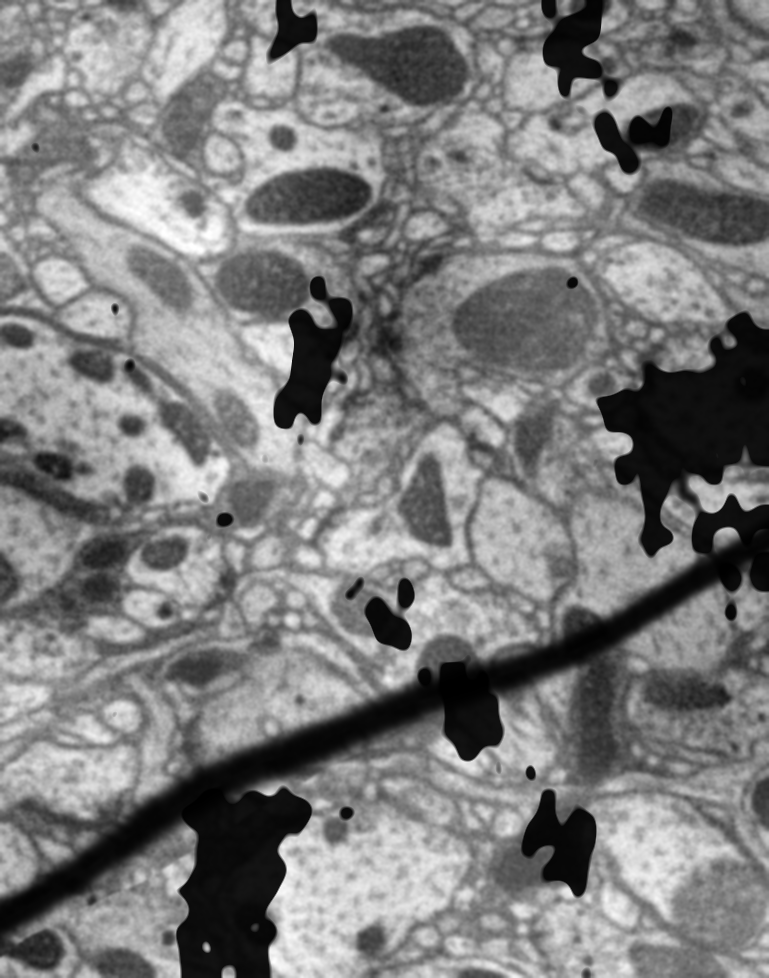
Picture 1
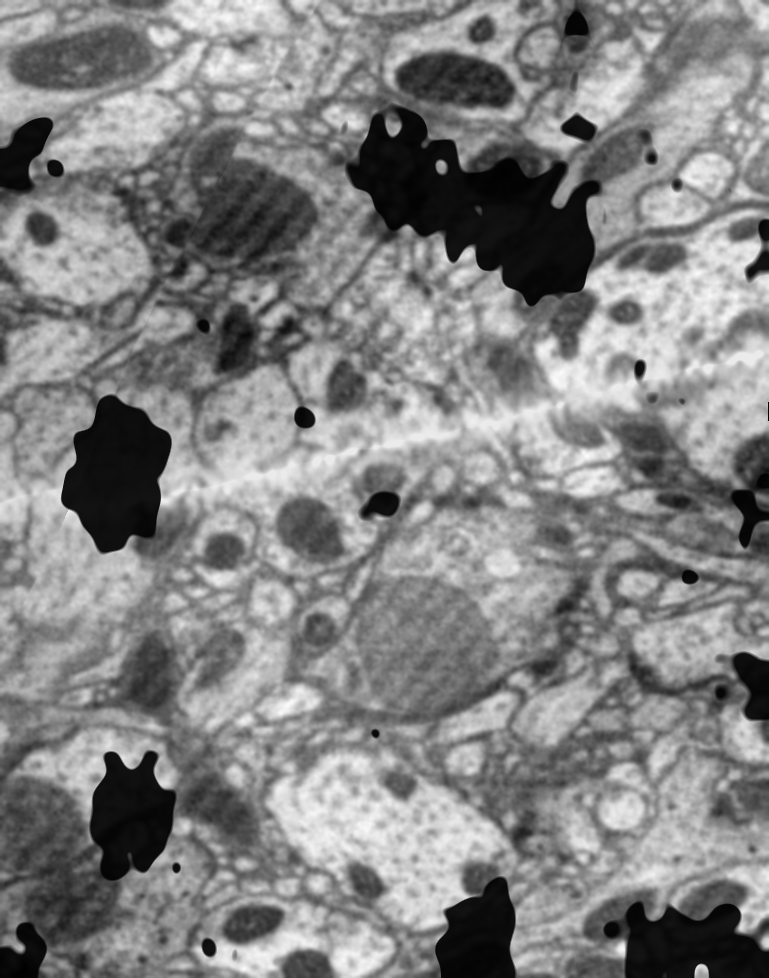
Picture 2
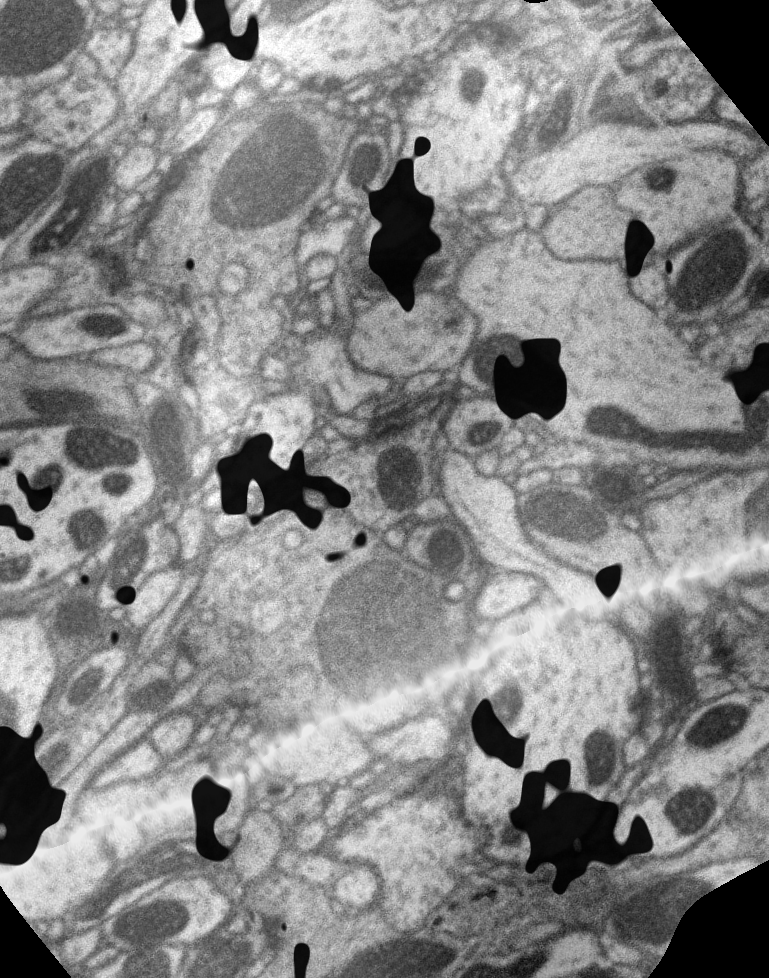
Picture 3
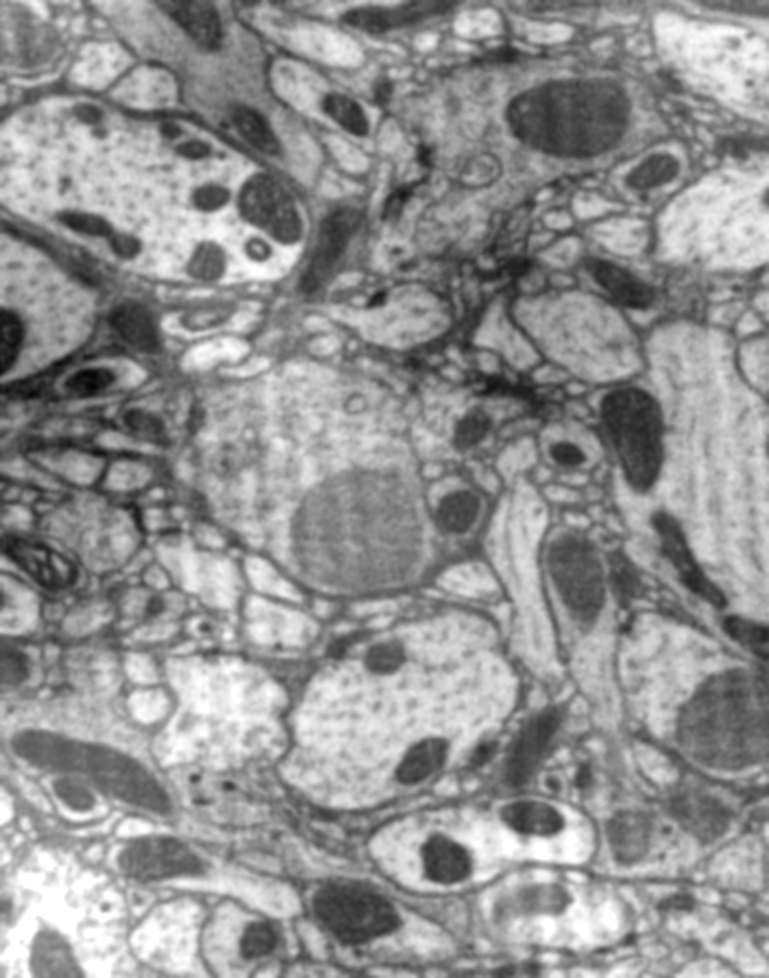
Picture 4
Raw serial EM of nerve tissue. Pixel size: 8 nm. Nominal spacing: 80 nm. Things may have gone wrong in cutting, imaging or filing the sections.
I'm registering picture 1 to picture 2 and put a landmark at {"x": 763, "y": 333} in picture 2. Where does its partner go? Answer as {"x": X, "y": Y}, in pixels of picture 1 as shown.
{"x": 2, "y": 442}

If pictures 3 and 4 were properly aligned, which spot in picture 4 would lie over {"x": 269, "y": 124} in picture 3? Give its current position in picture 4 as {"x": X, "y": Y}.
{"x": 610, "y": 77}

